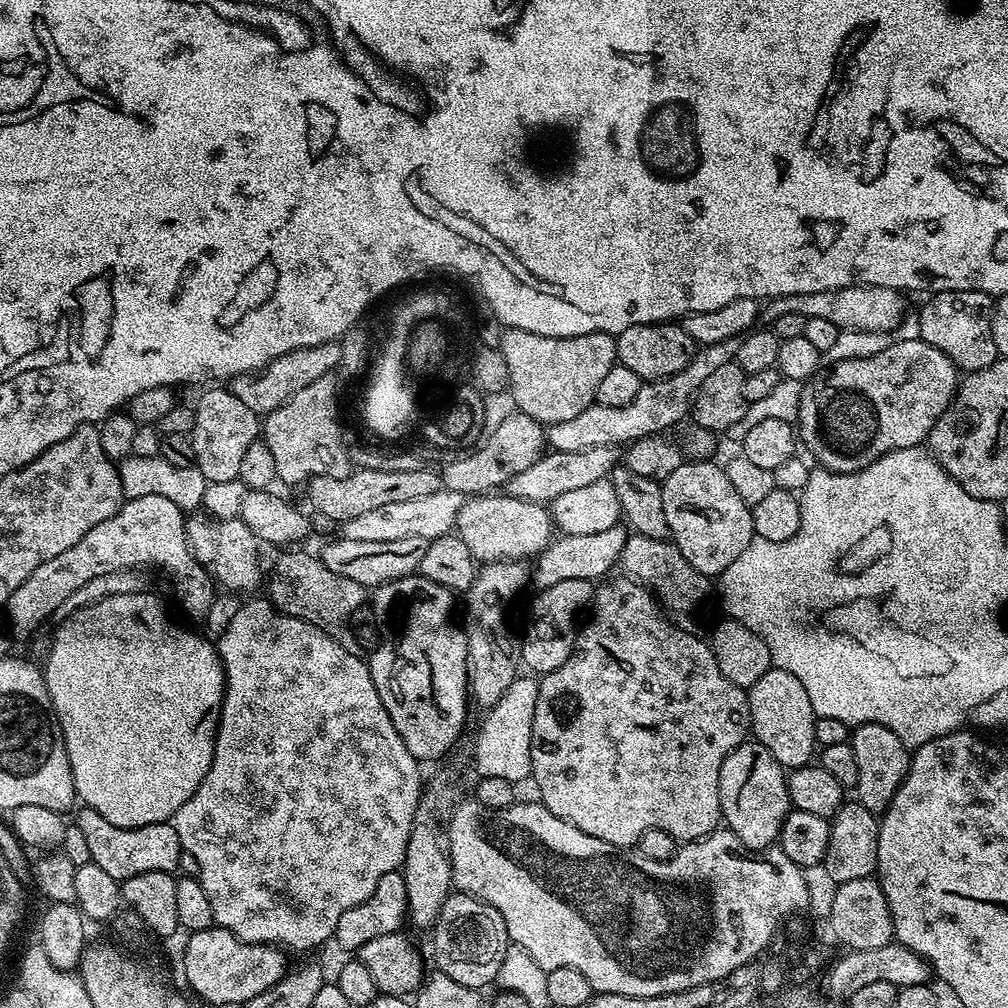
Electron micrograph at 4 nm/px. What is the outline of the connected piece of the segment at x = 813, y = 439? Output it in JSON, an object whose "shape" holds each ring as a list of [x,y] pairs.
{"shape":[[[919,338],[897,339],[888,343],[878,354],[838,360],[828,367],[801,387],[794,424],[798,429],[799,443],[808,447],[807,455],[813,461],[816,459],[821,469],[829,472],[857,472],[896,448],[923,445],[938,417],[952,403],[958,387],[956,365],[946,358],[946,354],[934,350],[934,346]]]}

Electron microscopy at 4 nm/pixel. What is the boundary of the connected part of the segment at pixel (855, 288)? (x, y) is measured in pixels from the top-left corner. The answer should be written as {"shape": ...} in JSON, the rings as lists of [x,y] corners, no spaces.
{"shape":[[[851,284],[848,288],[839,288],[833,292],[819,292],[805,296],[786,296],[775,301],[776,312],[797,312],[805,318],[826,318],[842,330],[850,332],[882,332],[885,334],[899,329],[900,321],[906,315],[904,309],[905,293],[894,288],[870,286],[869,284]]]}

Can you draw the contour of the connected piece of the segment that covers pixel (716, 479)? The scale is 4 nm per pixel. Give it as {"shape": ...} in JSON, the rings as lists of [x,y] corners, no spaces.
{"shape":[[[692,458],[692,461],[682,462],[670,475],[663,477],[660,485],[662,494],[662,510],[666,510],[668,535],[676,549],[704,576],[709,578],[719,577],[720,573],[750,546],[754,535],[752,530],[752,510],[750,505],[742,502],[742,498],[734,491],[730,478],[726,478],[723,467],[718,463],[711,464],[708,458]]]}

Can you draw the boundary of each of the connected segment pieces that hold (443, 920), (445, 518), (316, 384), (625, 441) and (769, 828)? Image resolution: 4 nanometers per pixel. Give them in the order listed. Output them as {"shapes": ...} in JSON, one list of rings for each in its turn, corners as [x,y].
{"shapes":[[[[453,891],[442,902],[442,910],[434,925],[436,932],[436,964],[441,973],[462,986],[477,990],[495,981],[498,970],[502,970],[502,958],[506,958],[510,941],[506,922],[494,906],[473,896],[471,892]]],[[[438,488],[422,498],[390,502],[389,505],[380,506],[378,510],[343,521],[339,535],[341,539],[358,542],[388,542],[410,537],[421,537],[429,541],[451,533],[463,501],[463,495]]],[[[331,372],[322,374],[322,378],[314,378],[310,386],[302,386],[282,406],[263,417],[262,439],[266,446],[270,446],[270,454],[274,454],[279,483],[304,486],[315,476],[342,478],[348,475],[350,463],[344,446],[344,432],[340,429],[340,412],[336,409],[336,378]]],[[[727,340],[721,344],[709,344],[697,351],[691,362],[678,374],[667,376],[661,380],[641,383],[634,402],[626,402],[626,406],[602,406],[595,402],[582,414],[570,418],[570,422],[549,424],[546,428],[546,444],[553,452],[590,450],[591,447],[627,446],[637,440],[664,434],[680,419],[689,415],[692,400],[696,392],[718,370],[718,366],[726,366],[736,359],[736,351],[740,340]]],[[[755,742],[737,746],[724,759],[720,771],[720,815],[727,831],[748,847],[745,849],[771,849],[780,839],[780,831],[789,811],[788,777],[778,758],[774,758],[766,746]]]]}

